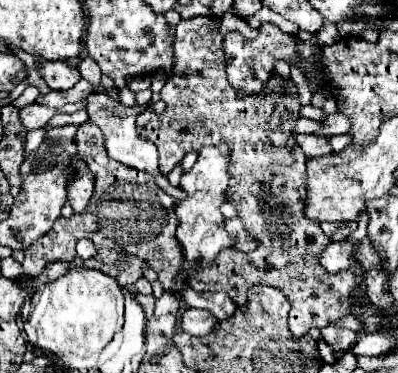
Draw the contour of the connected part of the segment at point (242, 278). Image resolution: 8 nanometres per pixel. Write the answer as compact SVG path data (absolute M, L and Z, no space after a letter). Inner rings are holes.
M194 16L190 20L180 20L174 34L174 68L172 76L162 88L160 96L166 102L166 110L156 114L154 110L142 110L136 118L136 130L148 142L154 142L160 158L160 174L168 176L172 168L190 152L200 152L204 146L226 144L230 148L230 164L228 164L228 192L226 202L230 202L238 210L238 218L246 224L248 236L256 240L256 250L250 254L242 254L238 250L222 250L210 268L196 270L192 274L190 288L198 292L226 292L236 304L246 300L246 290L252 284L268 284L280 288L290 300L290 330L296 336L306 334L310 328L324 328L334 324L336 320L348 316L356 308L356 296L362 284L362 278L356 274L330 274L320 264L320 254L332 242L316 220L310 220L304 214L306 208L306 158L304 152L296 146L292 136L294 122L298 120L298 92L292 82L282 80L280 76L272 78L268 86L264 86L264 94L260 98L244 98L244 94L236 94L232 86L228 86L226 78L226 58L222 48L224 36L218 34L218 24L212 26L206 16Z

